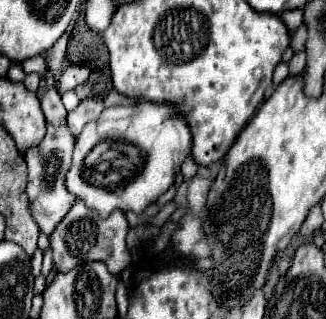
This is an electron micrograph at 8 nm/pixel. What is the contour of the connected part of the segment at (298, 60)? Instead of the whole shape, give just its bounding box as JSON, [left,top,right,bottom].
[288,52,306,76]

